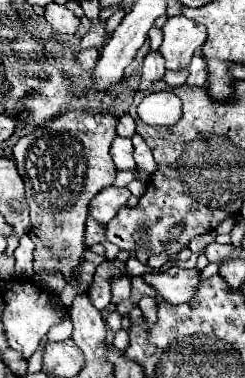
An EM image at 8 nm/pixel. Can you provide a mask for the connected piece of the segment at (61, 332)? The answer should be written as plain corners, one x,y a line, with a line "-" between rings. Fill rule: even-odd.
69,315
63,318
63,321
53,326
47,334
47,343
60,342
71,337
73,331
73,324

